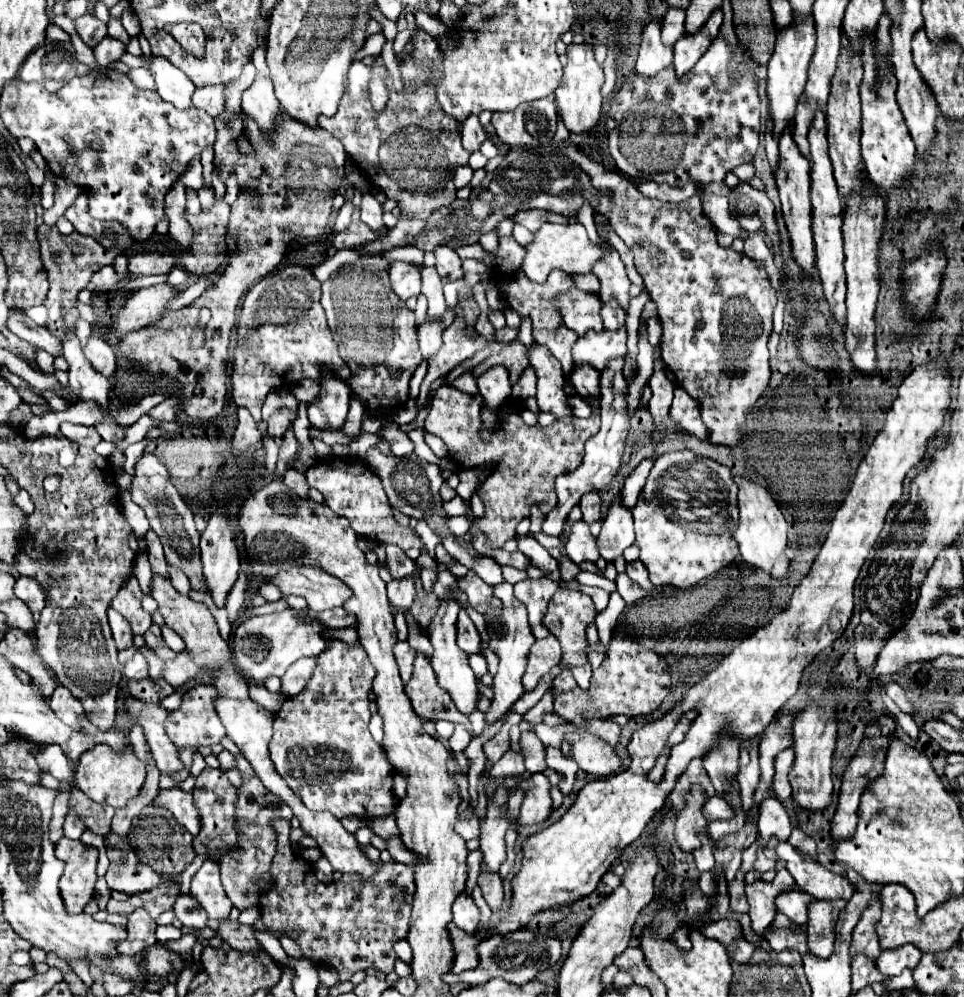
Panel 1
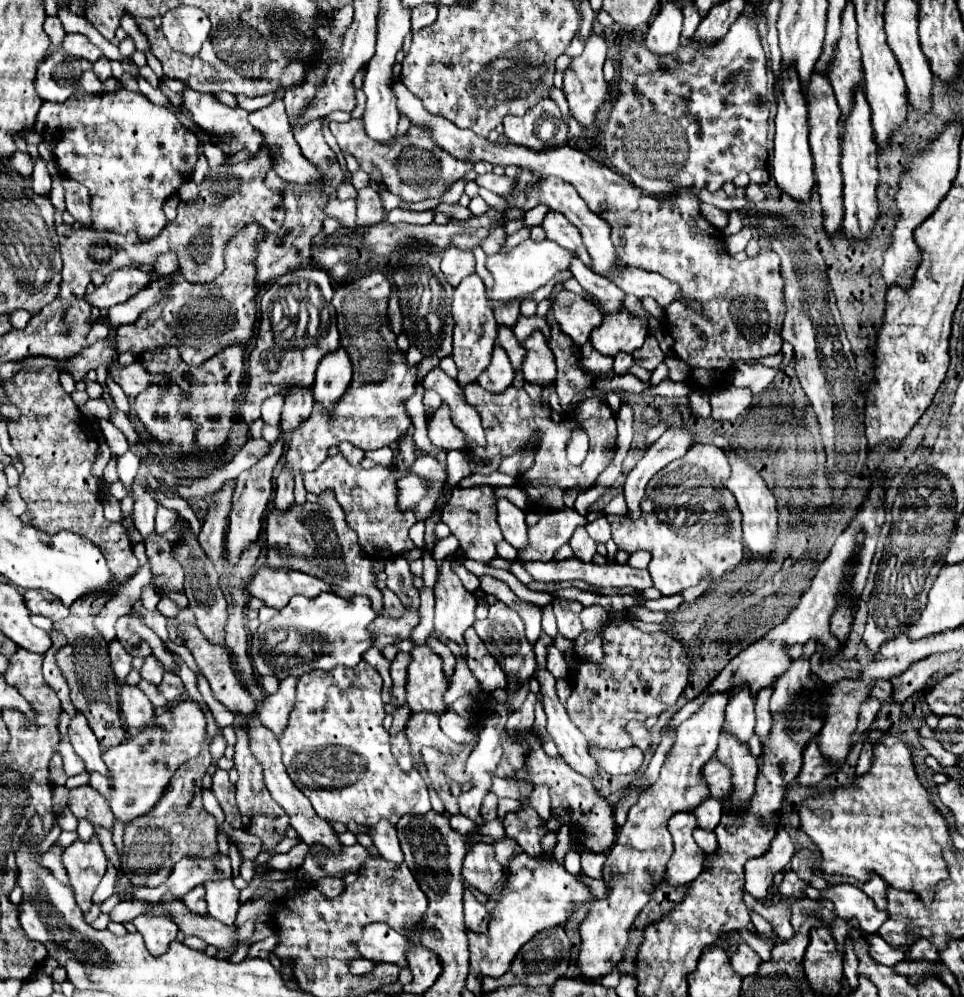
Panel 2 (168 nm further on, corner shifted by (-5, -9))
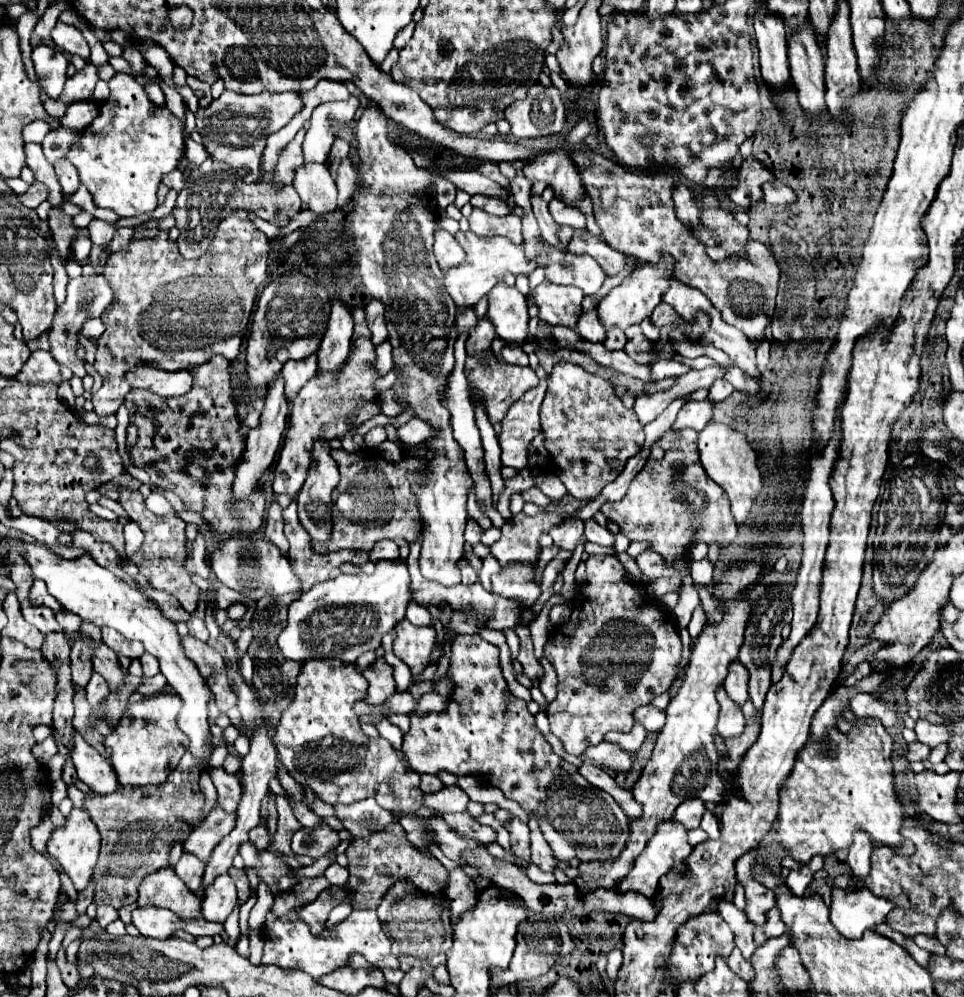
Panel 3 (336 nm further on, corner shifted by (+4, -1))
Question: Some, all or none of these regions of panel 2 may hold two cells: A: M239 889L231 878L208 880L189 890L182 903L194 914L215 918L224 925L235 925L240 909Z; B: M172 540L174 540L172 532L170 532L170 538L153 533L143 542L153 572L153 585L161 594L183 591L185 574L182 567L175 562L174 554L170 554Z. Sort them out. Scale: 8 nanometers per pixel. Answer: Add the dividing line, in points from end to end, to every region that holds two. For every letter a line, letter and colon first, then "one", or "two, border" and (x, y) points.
A: two, border (203, 885), (205, 900), (207, 914)
B: one

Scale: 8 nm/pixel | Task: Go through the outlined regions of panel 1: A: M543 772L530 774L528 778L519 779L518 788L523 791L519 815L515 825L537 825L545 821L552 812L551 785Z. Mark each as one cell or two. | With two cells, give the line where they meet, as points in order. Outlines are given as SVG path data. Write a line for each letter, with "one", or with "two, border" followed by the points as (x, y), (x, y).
A: one

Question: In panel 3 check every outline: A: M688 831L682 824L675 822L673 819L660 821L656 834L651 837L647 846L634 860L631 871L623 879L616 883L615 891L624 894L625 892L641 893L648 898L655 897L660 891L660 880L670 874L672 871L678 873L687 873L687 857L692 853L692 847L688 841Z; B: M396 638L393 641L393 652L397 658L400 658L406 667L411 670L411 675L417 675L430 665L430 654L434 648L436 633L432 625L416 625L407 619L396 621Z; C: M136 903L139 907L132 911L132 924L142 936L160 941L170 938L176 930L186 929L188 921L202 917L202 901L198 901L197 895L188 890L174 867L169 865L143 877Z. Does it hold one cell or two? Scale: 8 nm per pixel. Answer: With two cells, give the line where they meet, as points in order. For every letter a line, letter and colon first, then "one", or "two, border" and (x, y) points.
A: one
B: one
C: two, border (139, 907), (149, 904), (167, 908), (186, 922)

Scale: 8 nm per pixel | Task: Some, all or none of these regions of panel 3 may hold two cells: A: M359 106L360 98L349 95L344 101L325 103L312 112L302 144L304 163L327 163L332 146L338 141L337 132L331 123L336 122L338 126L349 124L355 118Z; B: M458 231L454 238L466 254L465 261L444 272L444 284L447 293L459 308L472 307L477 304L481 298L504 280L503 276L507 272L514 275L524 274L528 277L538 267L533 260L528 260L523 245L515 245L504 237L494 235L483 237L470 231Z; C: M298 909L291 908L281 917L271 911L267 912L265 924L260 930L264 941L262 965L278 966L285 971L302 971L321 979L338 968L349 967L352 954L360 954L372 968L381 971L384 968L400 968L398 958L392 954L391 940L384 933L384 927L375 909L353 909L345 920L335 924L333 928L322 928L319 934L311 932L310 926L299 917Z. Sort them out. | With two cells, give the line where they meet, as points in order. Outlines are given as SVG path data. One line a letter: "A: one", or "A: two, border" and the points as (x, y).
A: one
B: one
C: one

